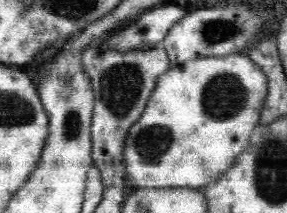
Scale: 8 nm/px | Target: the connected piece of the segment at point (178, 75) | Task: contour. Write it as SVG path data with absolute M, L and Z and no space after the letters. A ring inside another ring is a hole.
M243 53L193 59L171 67L158 79L148 103L130 127L124 145L126 179L138 188L208 187L230 169L248 147L253 129L260 121L268 93L266 74Z

